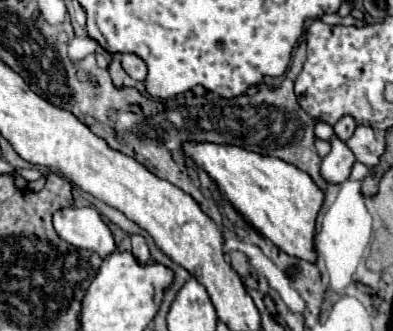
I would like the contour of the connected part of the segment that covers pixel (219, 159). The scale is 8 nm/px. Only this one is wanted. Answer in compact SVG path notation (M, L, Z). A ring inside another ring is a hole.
M186 142L182 144L182 150L216 182L230 204L234 204L234 208L242 212L242 216L246 216L264 238L290 256L314 262L314 226L324 194L306 172L284 160L258 156L256 152L246 152L246 148L232 144Z

